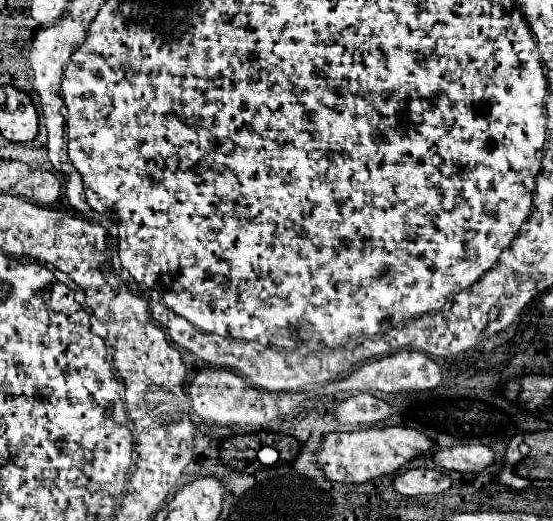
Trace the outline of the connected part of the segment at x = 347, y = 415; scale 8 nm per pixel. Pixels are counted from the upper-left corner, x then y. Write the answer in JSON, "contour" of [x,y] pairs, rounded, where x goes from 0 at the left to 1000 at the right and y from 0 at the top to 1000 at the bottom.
{"contour":[[[669,756],[637,760],[608,779],[611,814],[626,825],[640,825],[640,821],[651,825],[655,818],[691,810],[694,802],[702,802],[702,795],[705,795],[705,779],[694,768],[676,764]]]}

